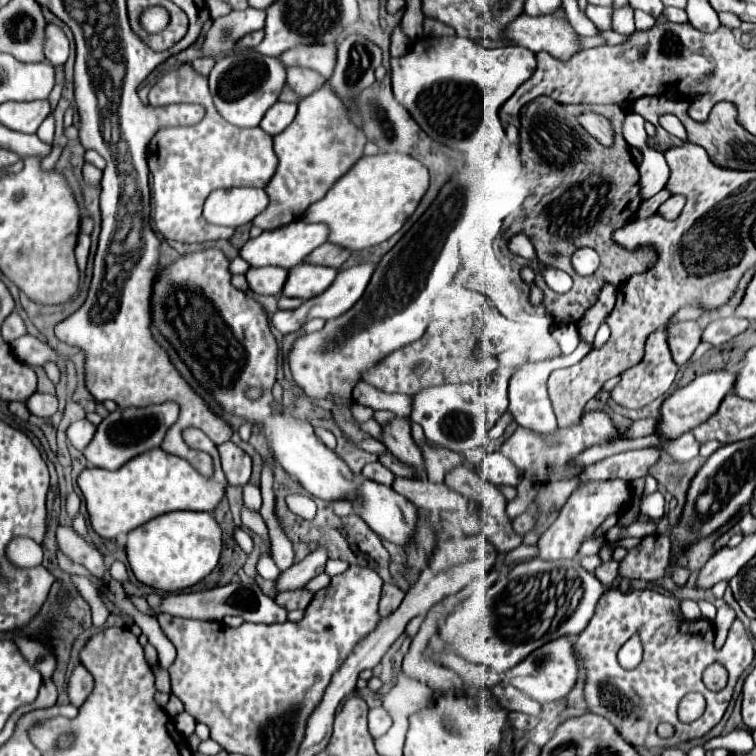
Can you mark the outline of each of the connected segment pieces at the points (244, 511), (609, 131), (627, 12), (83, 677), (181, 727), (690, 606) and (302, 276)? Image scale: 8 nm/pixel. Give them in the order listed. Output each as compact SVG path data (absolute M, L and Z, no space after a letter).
M243 505L241 509L241 520L242 524L254 532L254 534L265 540L270 538L267 526L259 512L250 511Z
M584 112L578 116L580 126L602 146L612 146L614 144L614 126L612 122L596 112Z
M630 8L614 10L612 24L614 24L616 32L620 32L620 34L632 34L634 32L634 12Z
M76 666L72 670L72 676L70 676L70 682L68 682L68 698L70 702L80 708L84 704L84 700L88 698L88 694L92 692L94 688L94 678L90 676L90 672L84 668L84 666Z
M182 712L182 714L178 714L176 718L174 718L174 722L176 722L176 728L178 728L178 732L182 732L184 736L190 736L192 732L194 732L194 726L196 726L196 720L188 714L188 712Z
M686 598L686 600L682 602L682 614L684 614L688 620L698 620L698 618L702 618L698 604L696 604L694 600L690 600L690 598Z
M298 264L294 270L288 272L288 280L284 284L282 294L288 298L302 298L310 300L318 294L322 294L336 278L338 270L324 268L324 266L312 266L312 264Z

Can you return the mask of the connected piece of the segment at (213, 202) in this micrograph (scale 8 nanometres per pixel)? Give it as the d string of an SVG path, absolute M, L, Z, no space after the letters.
M260 188L216 190L204 202L204 218L210 224L238 228L252 222L268 206L268 196Z

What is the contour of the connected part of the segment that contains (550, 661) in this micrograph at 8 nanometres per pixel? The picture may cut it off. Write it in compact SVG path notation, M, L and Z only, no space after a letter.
M558 638L554 642L548 642L546 646L534 650L518 666L508 670L508 680L516 688L526 692L528 696L538 700L540 704L552 702L552 700L562 700L576 684L576 678L578 678L578 664L576 664L576 656L572 652L572 642L568 638Z

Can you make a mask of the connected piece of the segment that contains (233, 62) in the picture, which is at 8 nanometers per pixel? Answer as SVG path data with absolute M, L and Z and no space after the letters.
M260 52L228 54L216 62L210 72L210 90L214 96L214 106L234 126L254 128L270 106L278 102L278 96L286 84L286 66L278 56L264 56Z

